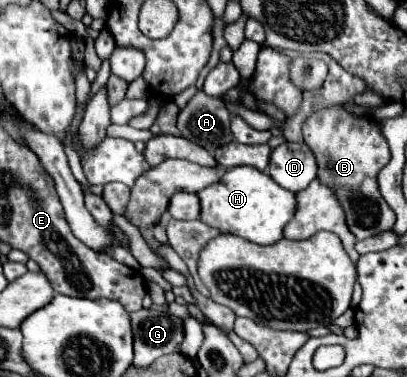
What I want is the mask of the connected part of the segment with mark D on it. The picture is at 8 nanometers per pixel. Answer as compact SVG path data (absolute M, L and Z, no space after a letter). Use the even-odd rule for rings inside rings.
M283 143L273 149L269 175L283 189L303 191L317 177L317 161L305 143Z

